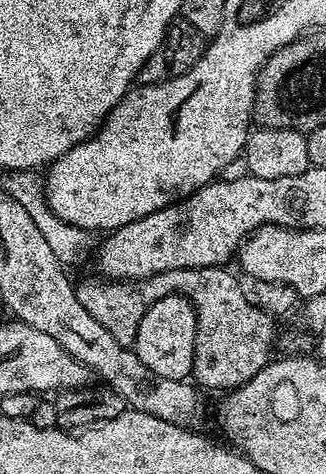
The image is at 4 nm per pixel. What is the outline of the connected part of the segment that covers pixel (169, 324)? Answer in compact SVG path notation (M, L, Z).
M186 296L159 298L159 302L143 314L143 322L139 322L131 347L148 370L153 370L162 378L188 381L193 371L196 329L197 315L193 303Z

